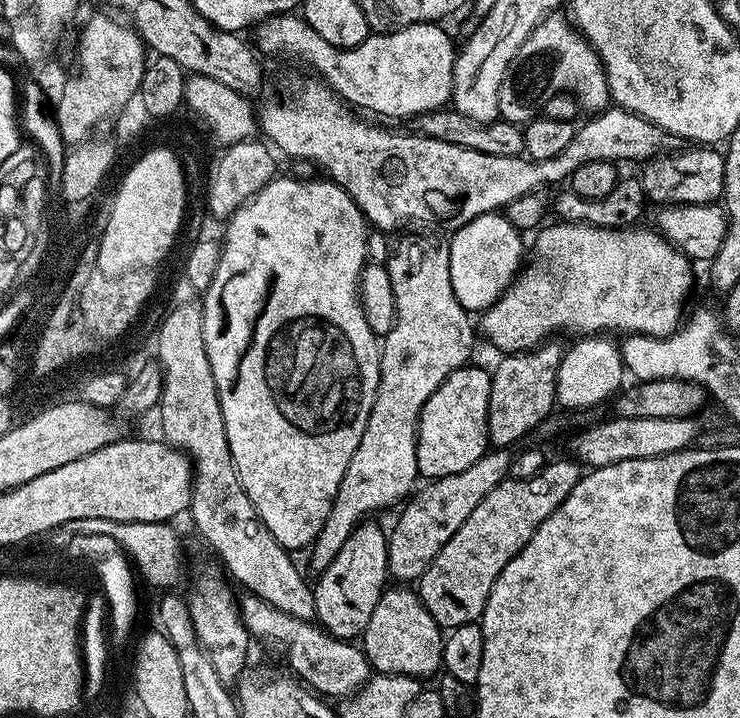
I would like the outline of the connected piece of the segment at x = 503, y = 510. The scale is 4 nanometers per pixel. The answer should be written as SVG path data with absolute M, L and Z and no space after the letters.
M567 459L556 460L553 464L552 461L545 463L542 471L528 480L509 478L501 482L494 490L490 490L490 494L486 494L486 498L482 498L482 502L478 502L478 506L474 506L474 514L470 514L470 518L466 518L466 522L462 522L462 526L458 526L458 530L450 538L450 542L446 542L446 546L442 546L442 550L434 558L434 562L430 562L428 569L420 575L418 595L426 606L426 610L430 610L430 614L436 619L441 629L451 630L463 624L470 624L479 621L480 617L484 615L484 607L490 598L490 590L494 586L498 574L502 574L504 567L521 552L526 546L526 542L530 542L534 530L538 530L540 523L546 518L550 518L550 514L554 514L557 506L570 494L573 486L580 481L581 465L575 459Z

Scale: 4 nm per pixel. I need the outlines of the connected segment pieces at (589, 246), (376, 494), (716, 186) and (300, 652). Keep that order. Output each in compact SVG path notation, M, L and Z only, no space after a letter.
M555 222L547 228L541 227L535 233L536 245L531 245L530 259L521 267L512 285L502 293L499 300L495 300L488 308L484 309L478 320L478 328L484 331L484 336L496 348L501 348L501 353L511 354L513 352L527 352L530 348L537 348L549 339L551 332L580 332L581 337L587 338L597 334L616 334L612 332L628 332L624 334L639 334L642 336L669 336L676 331L682 323L686 307L684 303L688 300L688 291L692 288L693 261L689 260L684 253L679 252L665 236L651 227L633 226L630 228L596 228L592 224L570 224L567 222Z
M412 236L391 249L386 267L394 286L396 321L380 344L378 394L370 418L366 418L362 442L350 454L350 466L346 466L346 474L338 482L330 514L310 545L316 574L324 572L338 558L338 550L346 546L346 538L367 517L367 512L376 512L387 504L399 505L417 487L420 471L416 435L422 406L426 406L430 394L442 386L450 373L469 363L468 355L472 352L474 324L468 321L470 314L454 294L445 241Z
M688 146L685 152L672 150L667 154L652 157L643 165L644 168L638 173L638 179L644 188L644 195L656 206L669 204L715 204L724 195L724 157L712 146Z
M251 594L243 595L238 607L249 635L282 648L287 662L297 673L294 674L319 695L342 700L356 694L370 680L371 664L359 645L329 636L317 623L294 618Z

